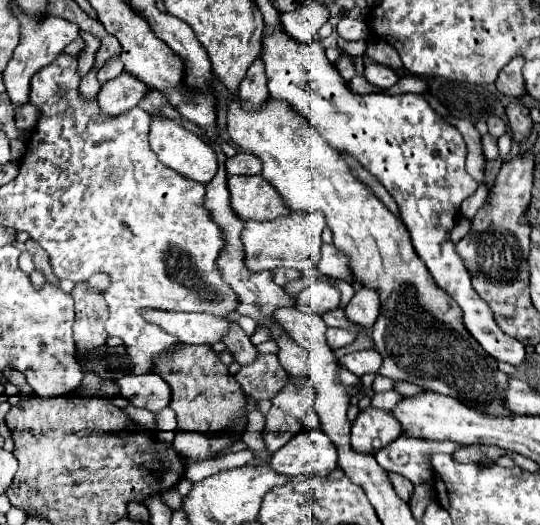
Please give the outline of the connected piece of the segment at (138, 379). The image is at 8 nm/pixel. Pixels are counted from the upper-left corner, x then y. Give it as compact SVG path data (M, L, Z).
M157 373L149 375L125 375L117 380L121 397L125 397L135 407L144 408L157 414L169 405L171 389Z

